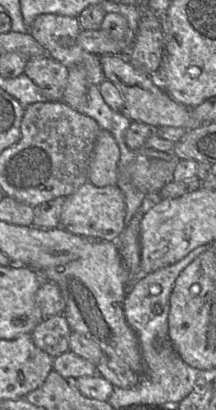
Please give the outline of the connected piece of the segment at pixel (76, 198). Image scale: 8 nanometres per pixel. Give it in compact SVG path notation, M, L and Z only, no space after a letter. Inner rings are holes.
M87 181L76 192L65 197L60 227L89 239L115 241L125 229L125 213L124 194L117 185L96 187Z

